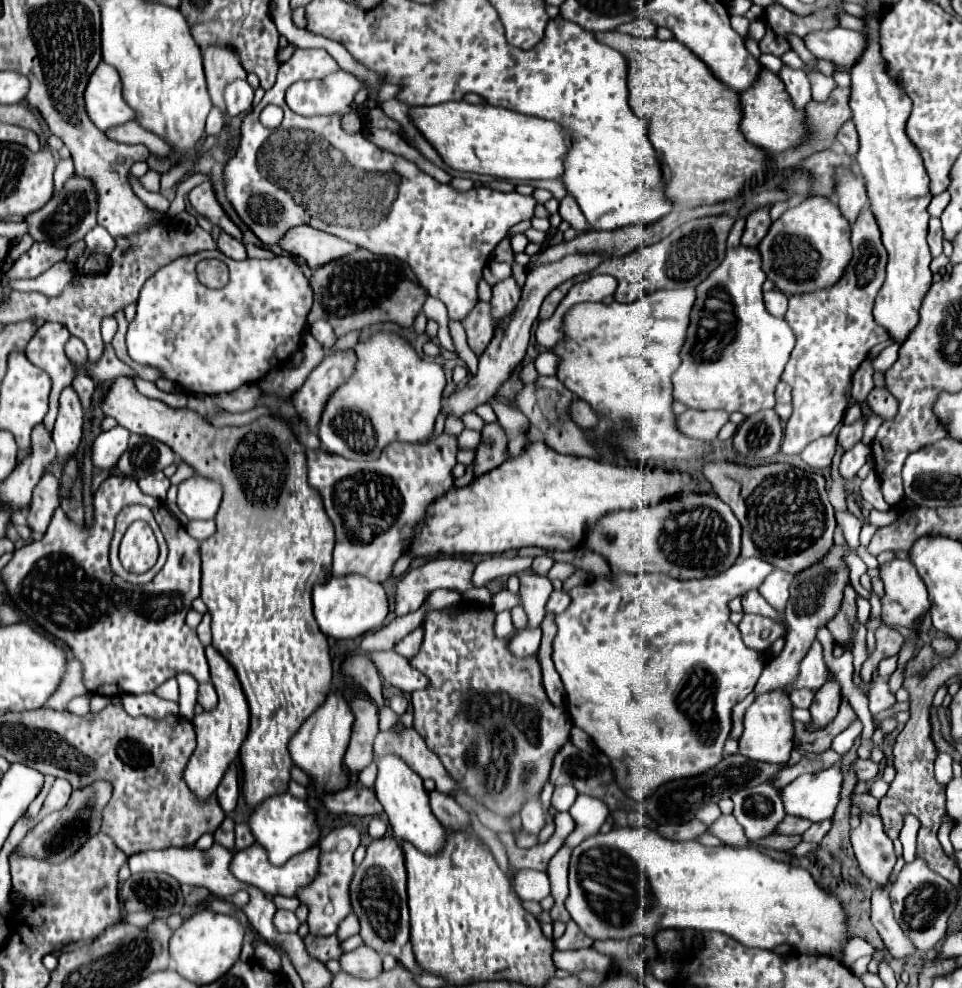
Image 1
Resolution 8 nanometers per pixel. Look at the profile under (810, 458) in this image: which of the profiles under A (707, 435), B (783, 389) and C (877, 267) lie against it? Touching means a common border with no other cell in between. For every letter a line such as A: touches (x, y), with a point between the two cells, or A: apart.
A: apart
B: apart
C: touches (814, 440)

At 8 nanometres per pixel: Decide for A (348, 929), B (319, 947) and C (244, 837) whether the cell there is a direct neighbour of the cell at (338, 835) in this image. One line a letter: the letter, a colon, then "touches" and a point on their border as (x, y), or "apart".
A: touches (340, 922)
B: touches (321, 935)
C: apart

